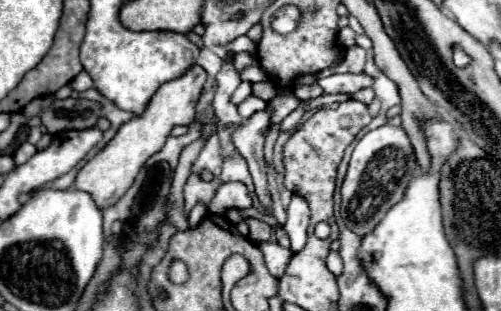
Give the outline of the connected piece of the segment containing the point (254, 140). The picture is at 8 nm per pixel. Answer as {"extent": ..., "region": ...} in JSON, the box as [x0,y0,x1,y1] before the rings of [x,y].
{"extent":[232,107,272,213],"region":[[[266,107],[264,111],[254,113],[232,135],[236,149],[248,163],[248,169],[252,173],[254,187],[256,187],[256,197],[258,197],[260,205],[266,209],[266,213],[272,207],[272,197],[268,191],[268,177],[266,177],[266,161],[264,161],[264,141],[270,131],[270,117],[272,117],[272,109]]]}

